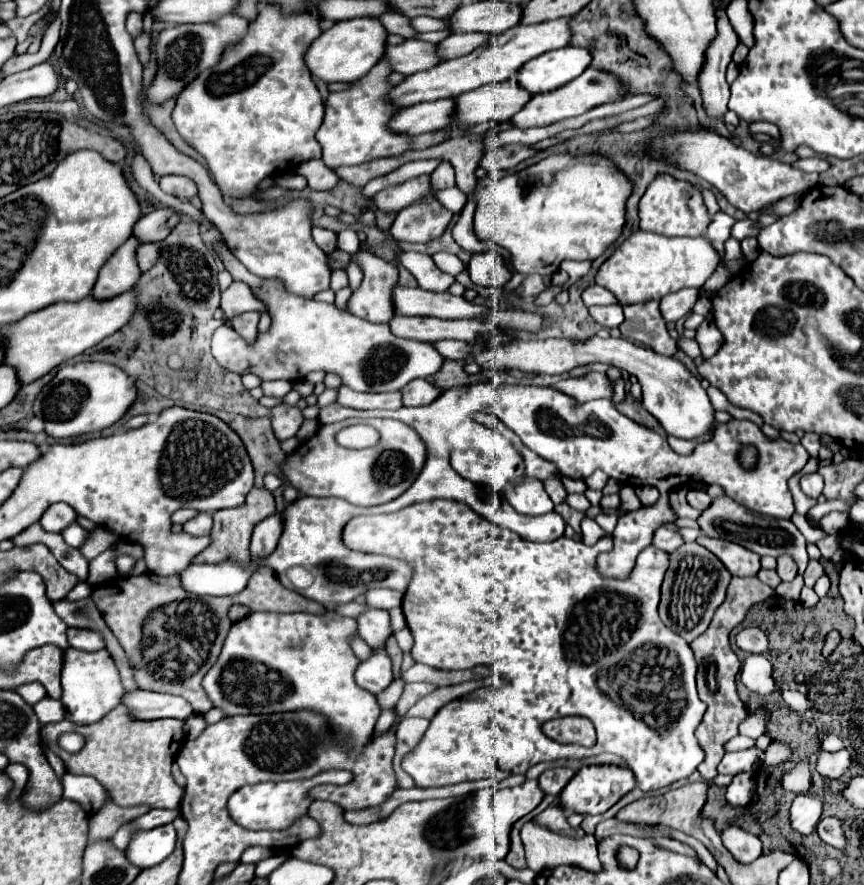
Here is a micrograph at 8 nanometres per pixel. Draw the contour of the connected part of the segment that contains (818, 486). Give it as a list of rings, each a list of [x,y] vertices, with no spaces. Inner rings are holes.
[[[810,473],[810,475],[804,475],[802,477],[802,491],[808,495],[808,497],[818,497],[822,493],[822,487],[824,487],[824,481],[822,481],[822,475],[820,473]]]

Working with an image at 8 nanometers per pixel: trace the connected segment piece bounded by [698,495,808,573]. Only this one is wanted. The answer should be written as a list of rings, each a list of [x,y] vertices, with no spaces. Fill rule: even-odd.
[[[726,495],[712,501],[712,505],[698,519],[698,525],[704,531],[704,535],[734,541],[734,543],[738,543],[738,545],[742,545],[742,547],[746,547],[746,549],[750,549],[758,555],[778,557],[778,555],[786,553],[786,555],[794,557],[794,561],[798,563],[800,573],[804,573],[804,569],[808,565],[806,539],[790,519],[776,519],[776,517],[756,515],[754,511],[748,511],[746,507],[740,507],[740,503],[736,503],[734,499],[730,499]]]

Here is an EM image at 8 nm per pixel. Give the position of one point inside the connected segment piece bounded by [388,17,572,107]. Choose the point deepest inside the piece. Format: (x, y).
(503, 55)

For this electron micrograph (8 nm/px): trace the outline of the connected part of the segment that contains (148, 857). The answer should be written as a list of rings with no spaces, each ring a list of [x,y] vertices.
[[[164,825],[164,827],[156,827],[152,831],[140,831],[132,837],[126,855],[130,859],[130,863],[134,863],[140,869],[146,867],[154,867],[158,863],[162,863],[176,845],[176,831],[174,825]]]

